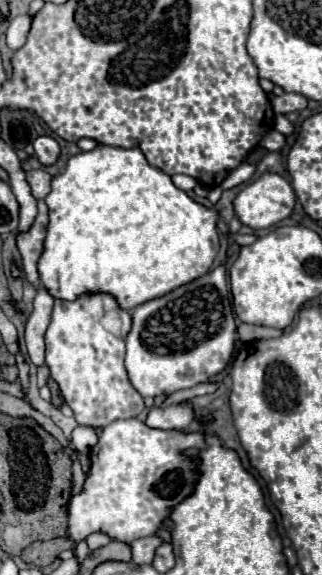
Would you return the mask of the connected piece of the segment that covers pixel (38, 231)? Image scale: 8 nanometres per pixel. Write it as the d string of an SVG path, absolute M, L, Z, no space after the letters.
M38 200L38 216L34 218L32 226L26 232L16 234L16 246L22 254L22 268L24 268L24 274L32 286L40 286L36 262L44 248L46 226L48 226L48 208L42 200Z

